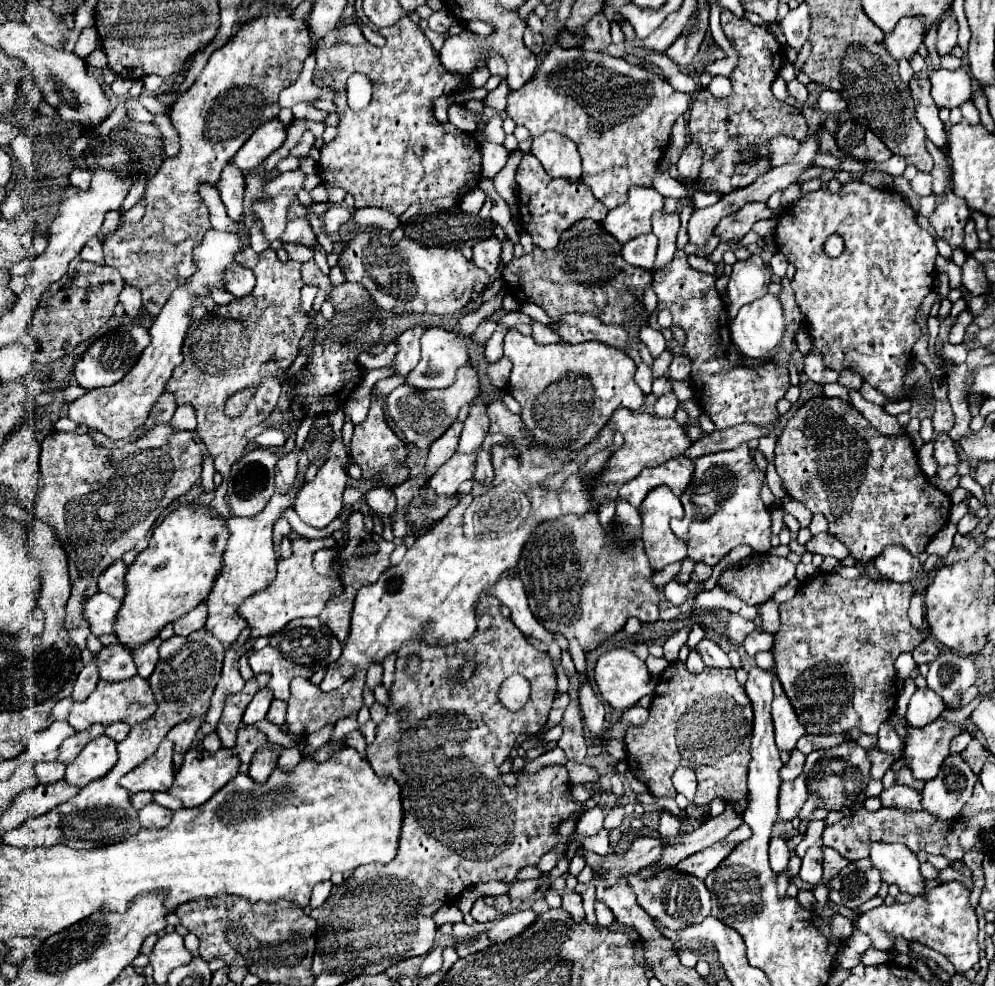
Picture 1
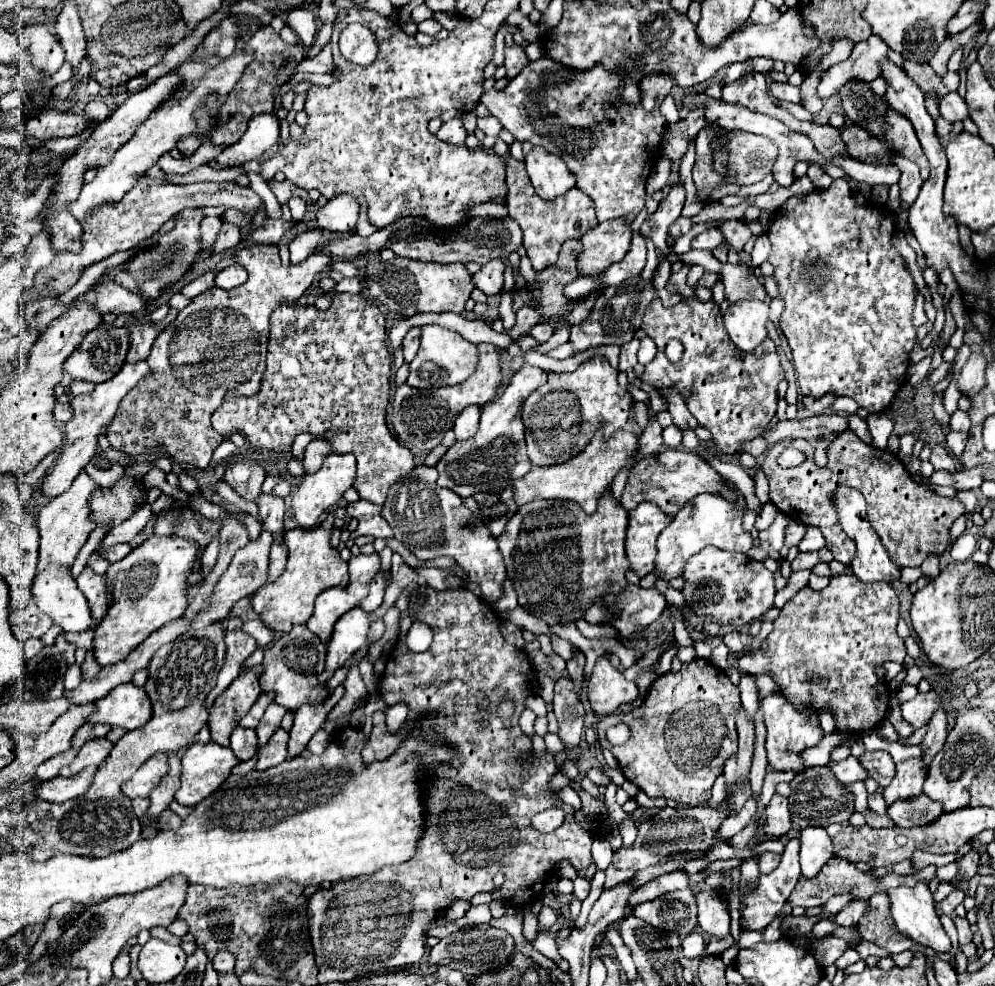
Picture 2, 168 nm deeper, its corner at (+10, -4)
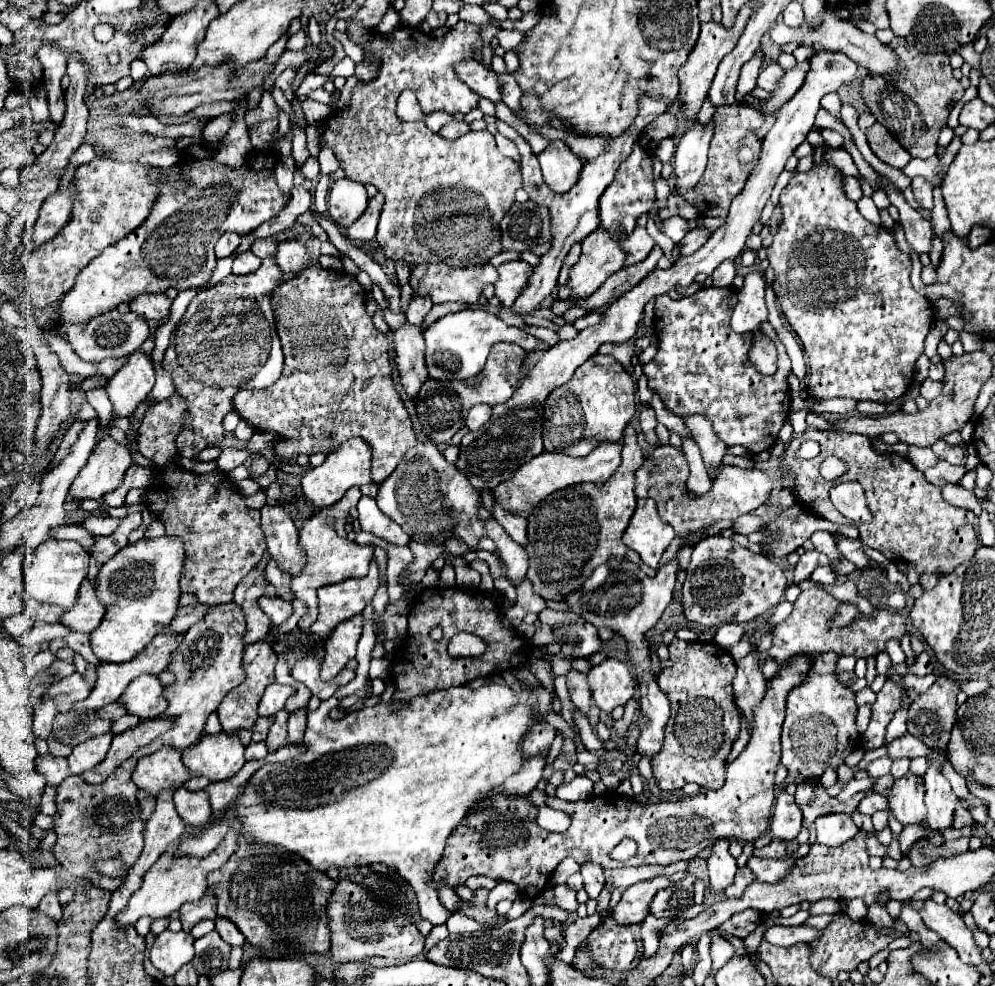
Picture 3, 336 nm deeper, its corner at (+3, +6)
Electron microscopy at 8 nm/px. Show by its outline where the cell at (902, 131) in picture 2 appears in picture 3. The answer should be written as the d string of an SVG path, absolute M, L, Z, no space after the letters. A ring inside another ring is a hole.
M893 37L889 45L897 49L897 57L901 57L901 65L905 65L905 69L901 69L901 73L893 73L893 77L877 77L875 73L863 75L861 97L875 119L885 125L913 157L929 159L937 153L937 137L947 125L953 103L963 97L963 87L953 77L953 69L945 53L919 53L913 45L901 41L901 37Z

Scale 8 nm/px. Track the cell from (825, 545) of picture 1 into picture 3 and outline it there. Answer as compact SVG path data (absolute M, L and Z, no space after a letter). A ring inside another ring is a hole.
M805 551L795 567L795 573L793 573L793 583L799 585L801 581L809 579L811 573L821 567L821 565L829 565L829 559L827 555L823 555L821 551Z

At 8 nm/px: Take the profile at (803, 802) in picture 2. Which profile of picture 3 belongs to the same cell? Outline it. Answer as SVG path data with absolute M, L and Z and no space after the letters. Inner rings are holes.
M811 779L811 783L799 783L795 801L803 811L803 827L809 829L811 833L809 843L813 843L813 821L817 817L829 815L829 813L853 813L865 795L867 793L857 793L849 801L839 803L835 797L829 797L825 789L815 783L815 779Z

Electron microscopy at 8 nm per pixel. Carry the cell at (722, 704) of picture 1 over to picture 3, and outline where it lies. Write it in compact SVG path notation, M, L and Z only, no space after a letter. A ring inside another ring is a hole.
M673 639L669 643L669 659L673 661L673 665L663 669L657 677L659 687L667 693L671 701L671 719L665 729L663 749L651 759L657 785L663 791L681 789L685 783L697 783L703 789L721 789L721 785L725 783L725 759L731 751L733 741L739 735L739 725L741 725L739 711L733 705L733 689L731 689L731 681L735 675L733 657L727 649L721 649L713 643L705 641L685 643L681 639Z

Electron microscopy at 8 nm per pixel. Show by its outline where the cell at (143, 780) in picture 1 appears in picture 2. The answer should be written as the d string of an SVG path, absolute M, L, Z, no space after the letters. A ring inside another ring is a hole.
M158 753L150 757L142 767L122 785L122 793L126 793L130 799L134 797L148 797L150 791L160 783L160 779L168 773L168 761L166 755Z

